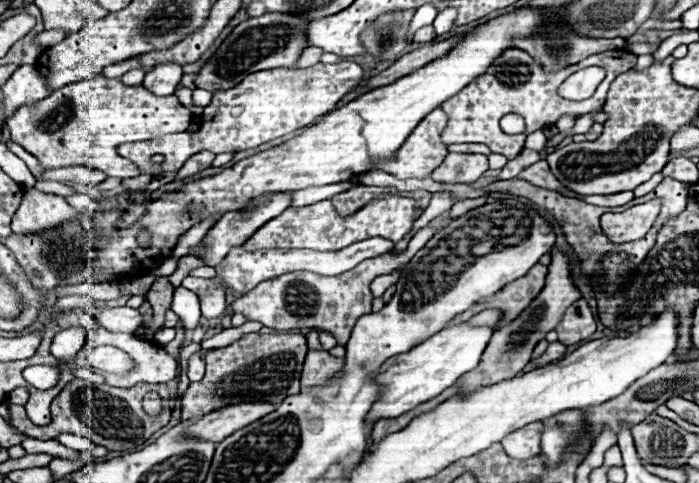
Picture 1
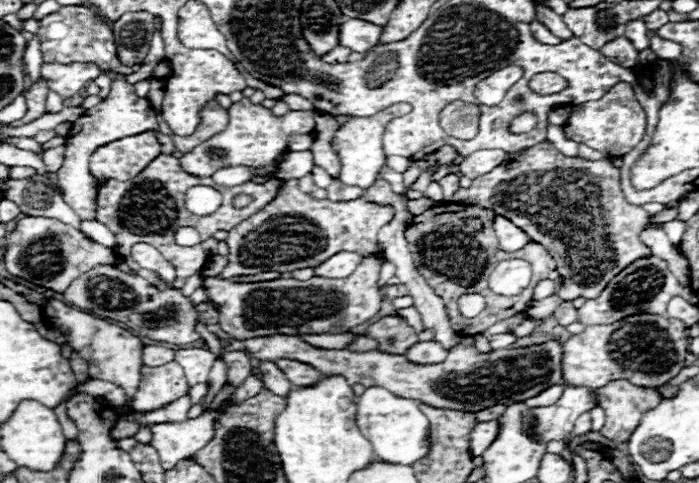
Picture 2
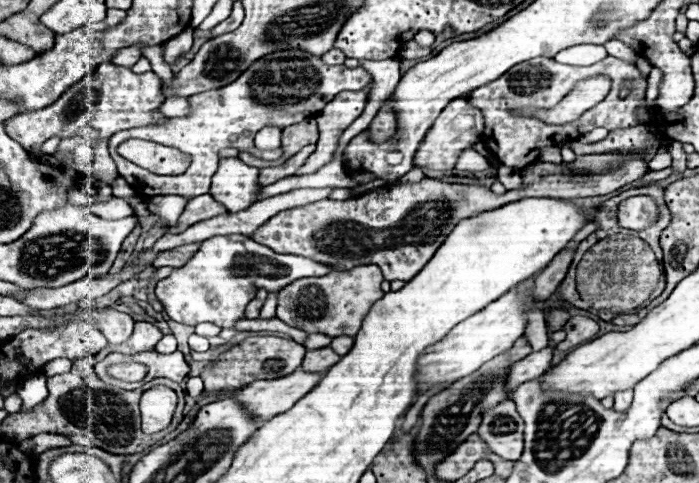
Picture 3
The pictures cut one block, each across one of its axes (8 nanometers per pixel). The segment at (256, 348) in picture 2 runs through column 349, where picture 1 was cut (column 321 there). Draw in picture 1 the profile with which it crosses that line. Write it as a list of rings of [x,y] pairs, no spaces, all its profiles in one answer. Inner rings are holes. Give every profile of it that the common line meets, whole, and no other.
[[[308,350],[304,370],[302,370],[302,386],[310,388],[326,382],[326,378],[340,372],[344,366],[344,358],[336,358],[326,350]]]

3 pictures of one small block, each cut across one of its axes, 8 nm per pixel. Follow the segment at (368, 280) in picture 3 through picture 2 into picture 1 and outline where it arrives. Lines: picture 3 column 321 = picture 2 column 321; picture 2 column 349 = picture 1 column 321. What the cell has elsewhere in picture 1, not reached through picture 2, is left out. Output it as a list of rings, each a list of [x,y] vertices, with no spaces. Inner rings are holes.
[[[434,226],[420,228],[412,240],[408,242],[406,252],[402,254],[382,254],[378,258],[370,258],[360,262],[354,270],[348,270],[340,276],[318,276],[312,272],[290,272],[282,274],[274,280],[266,280],[258,284],[248,294],[236,298],[232,302],[232,310],[236,314],[244,314],[248,320],[262,322],[274,330],[292,330],[292,328],[318,328],[322,332],[332,334],[340,346],[346,346],[356,320],[362,314],[372,312],[372,290],[370,282],[380,274],[390,274],[392,270],[402,268],[432,236],[436,234]]]

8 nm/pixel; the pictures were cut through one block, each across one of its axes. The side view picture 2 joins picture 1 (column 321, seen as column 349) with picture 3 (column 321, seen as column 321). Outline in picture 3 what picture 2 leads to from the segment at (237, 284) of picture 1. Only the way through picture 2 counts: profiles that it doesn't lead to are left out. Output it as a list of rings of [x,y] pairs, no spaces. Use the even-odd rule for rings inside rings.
[[[212,236],[200,244],[198,252],[190,258],[190,262],[186,262],[186,266],[174,270],[166,280],[156,284],[156,298],[174,322],[188,326],[212,322],[220,328],[234,328],[238,320],[246,318],[246,304],[260,288],[278,292],[298,278],[326,276],[328,272],[330,270],[324,264],[304,256],[276,254],[248,236]]]

